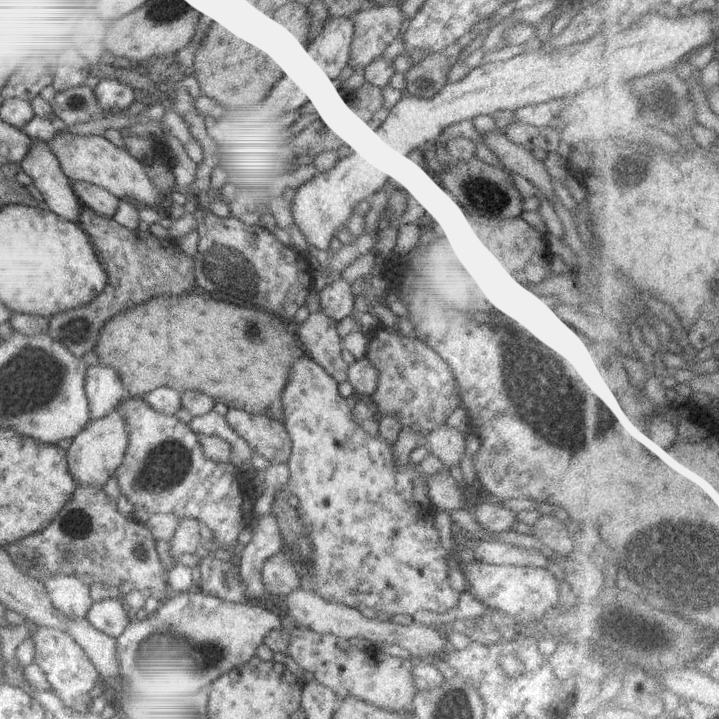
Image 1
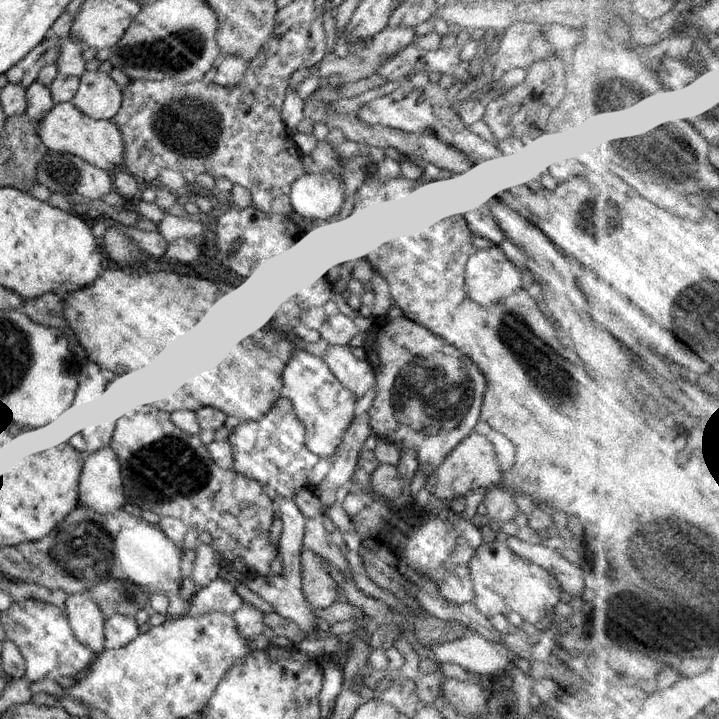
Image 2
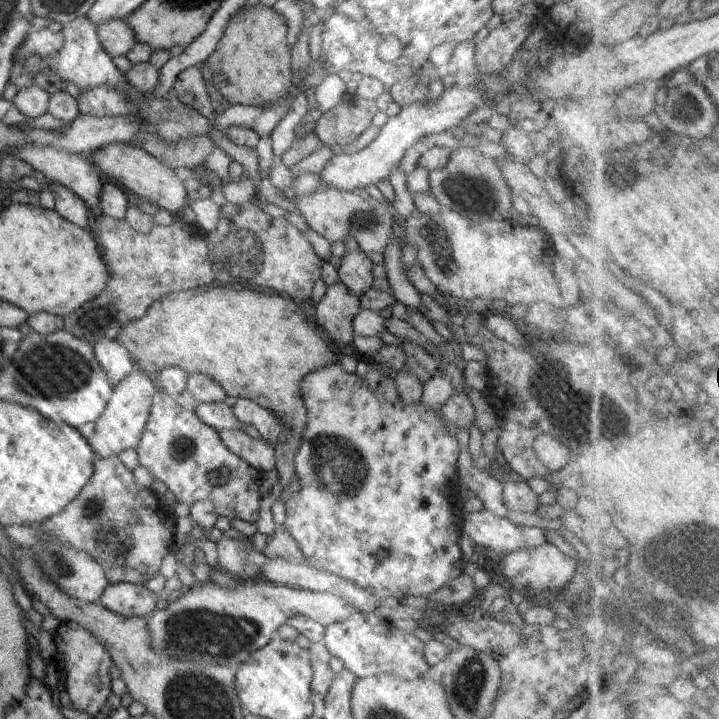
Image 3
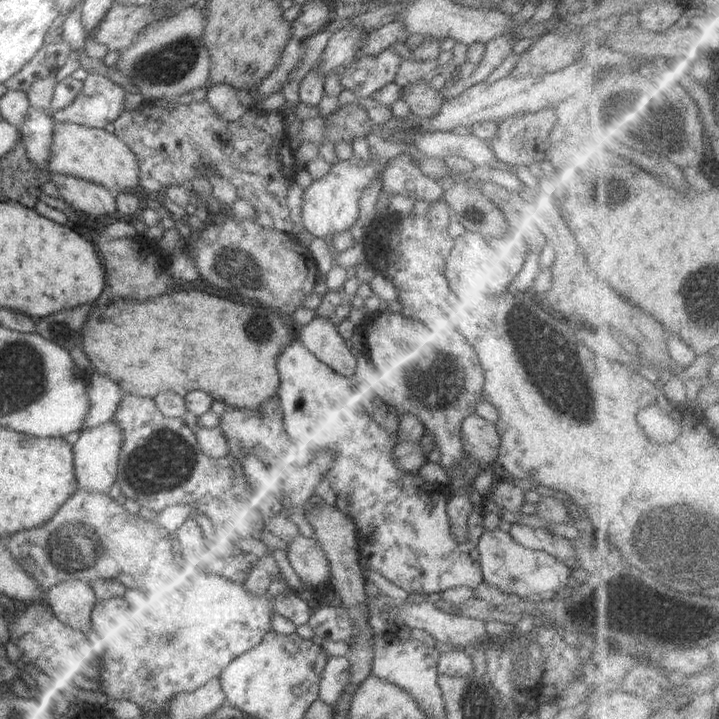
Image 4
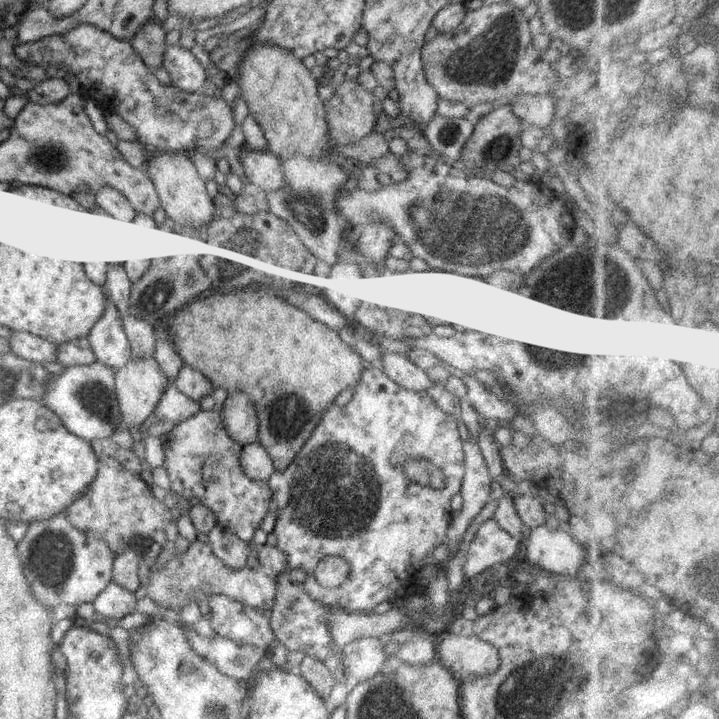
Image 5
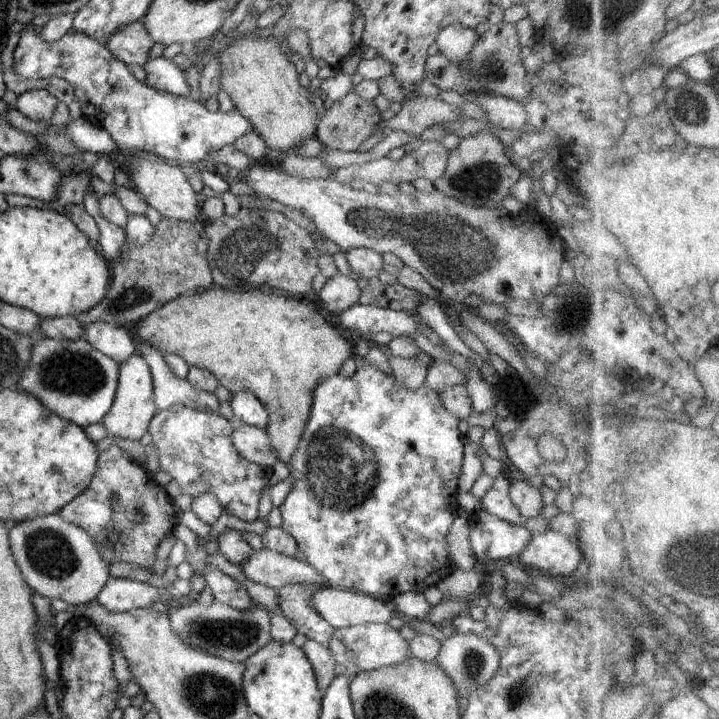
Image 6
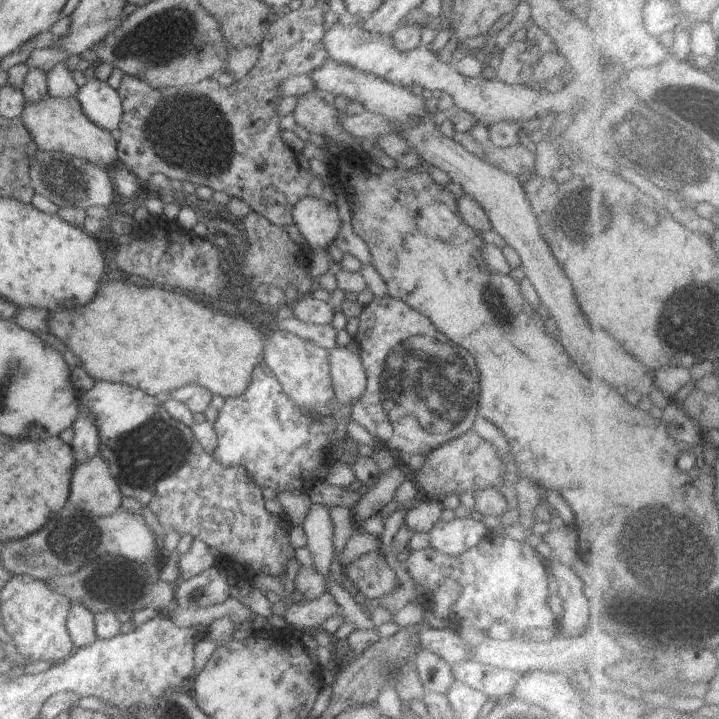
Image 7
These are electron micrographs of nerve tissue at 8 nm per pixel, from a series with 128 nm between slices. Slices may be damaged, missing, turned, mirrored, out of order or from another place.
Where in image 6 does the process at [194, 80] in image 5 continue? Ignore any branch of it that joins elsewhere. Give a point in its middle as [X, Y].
[164, 75]

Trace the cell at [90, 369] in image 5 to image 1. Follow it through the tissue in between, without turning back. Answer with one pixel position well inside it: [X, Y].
[33, 385]

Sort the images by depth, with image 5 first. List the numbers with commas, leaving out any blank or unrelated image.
5, 6, 3, 1, 4, 2, 7

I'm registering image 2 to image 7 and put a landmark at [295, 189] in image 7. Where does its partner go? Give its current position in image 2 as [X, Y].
[288, 176]

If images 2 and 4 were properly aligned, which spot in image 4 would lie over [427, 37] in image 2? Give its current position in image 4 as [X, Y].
[427, 52]

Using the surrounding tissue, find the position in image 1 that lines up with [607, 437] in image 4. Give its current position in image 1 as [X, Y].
[598, 446]

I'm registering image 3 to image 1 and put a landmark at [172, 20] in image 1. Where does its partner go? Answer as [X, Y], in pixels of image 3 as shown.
[184, 7]

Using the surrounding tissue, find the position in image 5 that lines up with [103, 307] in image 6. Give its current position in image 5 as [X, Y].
[99, 328]

